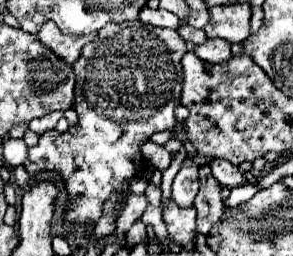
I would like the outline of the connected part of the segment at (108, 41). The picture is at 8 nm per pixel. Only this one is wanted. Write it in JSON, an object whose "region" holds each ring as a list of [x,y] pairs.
{"region":[[[140,21],[134,23],[118,23],[106,25],[98,31],[94,43],[82,47],[80,59],[72,65],[76,75],[76,101],[74,109],[80,117],[78,127],[70,127],[66,133],[46,131],[40,135],[38,145],[28,149],[28,157],[24,167],[30,175],[40,171],[56,171],[68,189],[70,205],[64,213],[64,221],[68,225],[94,225],[98,217],[102,217],[102,205],[110,197],[112,191],[128,191],[126,179],[138,177],[142,171],[144,157],[140,153],[140,145],[150,139],[156,131],[170,131],[176,125],[174,109],[180,105],[182,91],[182,65],[180,59],[186,53],[184,39],[174,29],[150,27]]]}

